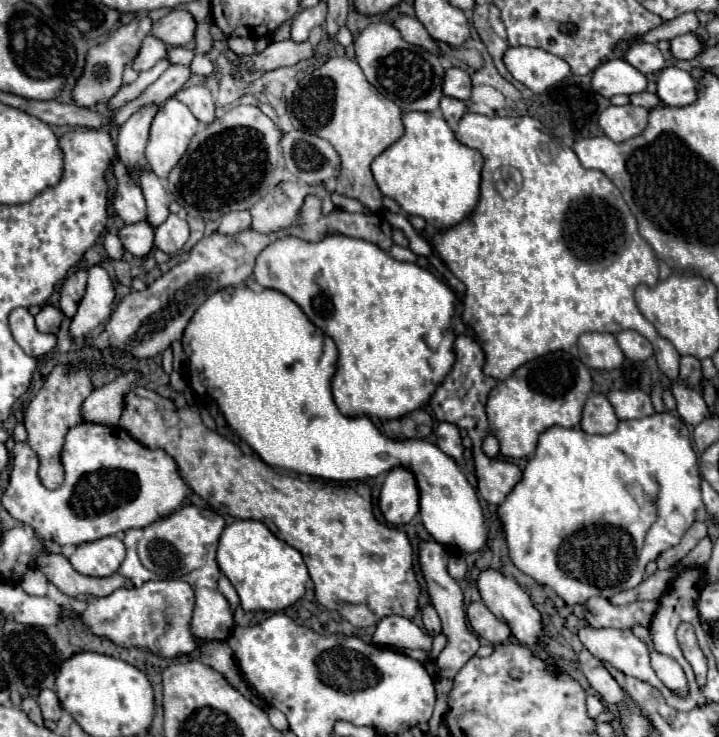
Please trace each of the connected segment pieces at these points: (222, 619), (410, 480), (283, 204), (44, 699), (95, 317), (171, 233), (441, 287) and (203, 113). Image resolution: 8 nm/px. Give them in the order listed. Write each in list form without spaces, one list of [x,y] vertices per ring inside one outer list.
[[[182,506],[174,514],[156,524],[150,524],[140,530],[128,530],[124,536],[126,558],[120,564],[118,572],[132,580],[134,586],[140,586],[148,580],[178,578],[192,584],[196,592],[196,608],[192,620],[192,632],[200,640],[226,640],[234,628],[234,618],[228,608],[226,598],[218,592],[220,568],[216,564],[216,546],[224,530],[224,518],[210,510],[198,506]]]
[[[406,468],[390,470],[380,490],[378,508],[382,516],[394,526],[404,526],[416,516],[418,486],[412,472],[408,472]]]
[[[280,182],[272,192],[268,192],[258,204],[250,208],[252,228],[256,232],[270,234],[290,224],[296,224],[302,200],[308,194],[320,196],[324,200],[322,204],[324,214],[330,214],[334,210],[334,204],[330,200],[330,192],[324,186],[326,184],[314,184],[314,186],[304,184],[302,186],[298,182]]]
[[[42,690],[36,698],[40,710],[42,710],[42,716],[44,720],[58,720],[60,714],[62,714],[62,708],[60,708],[60,700],[58,696],[54,694],[54,690]]]
[[[102,266],[88,268],[86,294],[78,304],[78,312],[70,322],[72,338],[82,338],[96,330],[112,312],[114,302],[114,282]]]
[[[170,214],[158,228],[154,228],[154,232],[156,232],[154,244],[166,254],[178,252],[186,244],[190,234],[188,222],[176,214]]]
[[[326,234],[320,242],[286,236],[266,246],[254,266],[254,278],[262,288],[274,288],[292,298],[304,314],[338,346],[332,394],[344,416],[376,416],[380,420],[402,418],[428,402],[436,384],[452,368],[452,314],[454,292],[430,270],[418,264],[398,262],[376,244],[342,234]]]
[[[190,86],[190,88],[184,88],[176,94],[176,98],[180,102],[184,102],[190,112],[204,124],[210,124],[214,120],[214,98],[210,94],[210,90],[206,86]]]

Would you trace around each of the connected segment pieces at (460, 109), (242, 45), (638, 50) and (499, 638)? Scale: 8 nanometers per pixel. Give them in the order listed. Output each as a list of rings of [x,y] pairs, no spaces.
[[[442,96],[440,100],[440,110],[442,110],[442,116],[444,120],[448,122],[450,128],[456,128],[458,126],[458,120],[464,116],[466,112],[466,102],[462,100],[456,100],[456,98],[450,98],[450,96]]]
[[[230,37],[227,41],[228,47],[236,54],[256,53],[254,39],[246,37]]]
[[[634,40],[628,44],[628,48],[624,50],[624,60],[630,62],[642,74],[656,74],[660,72],[660,68],[666,66],[662,52],[654,44],[642,40]]]
[[[470,602],[466,616],[468,616],[474,632],[478,632],[482,638],[492,642],[494,646],[506,642],[512,636],[510,626],[506,622],[498,620],[482,602]]]

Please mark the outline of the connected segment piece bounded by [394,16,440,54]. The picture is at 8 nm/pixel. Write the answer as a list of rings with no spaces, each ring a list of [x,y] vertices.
[[[400,16],[394,26],[400,30],[400,34],[404,36],[404,40],[408,40],[410,44],[416,44],[416,46],[424,46],[428,52],[432,54],[440,54],[440,48],[436,44],[436,40],[428,34],[428,30],[424,28],[422,22],[418,22],[416,18],[412,16]]]

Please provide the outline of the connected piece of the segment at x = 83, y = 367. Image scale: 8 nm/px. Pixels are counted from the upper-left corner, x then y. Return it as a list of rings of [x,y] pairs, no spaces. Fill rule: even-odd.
[[[82,361],[76,374],[68,374],[66,366],[56,366],[24,412],[24,426],[28,432],[26,442],[40,456],[40,480],[50,490],[58,488],[64,480],[64,470],[60,464],[60,448],[64,444],[68,428],[80,422],[80,406],[86,400],[86,396],[90,396],[90,392],[92,382],[90,382],[89,363]]]

